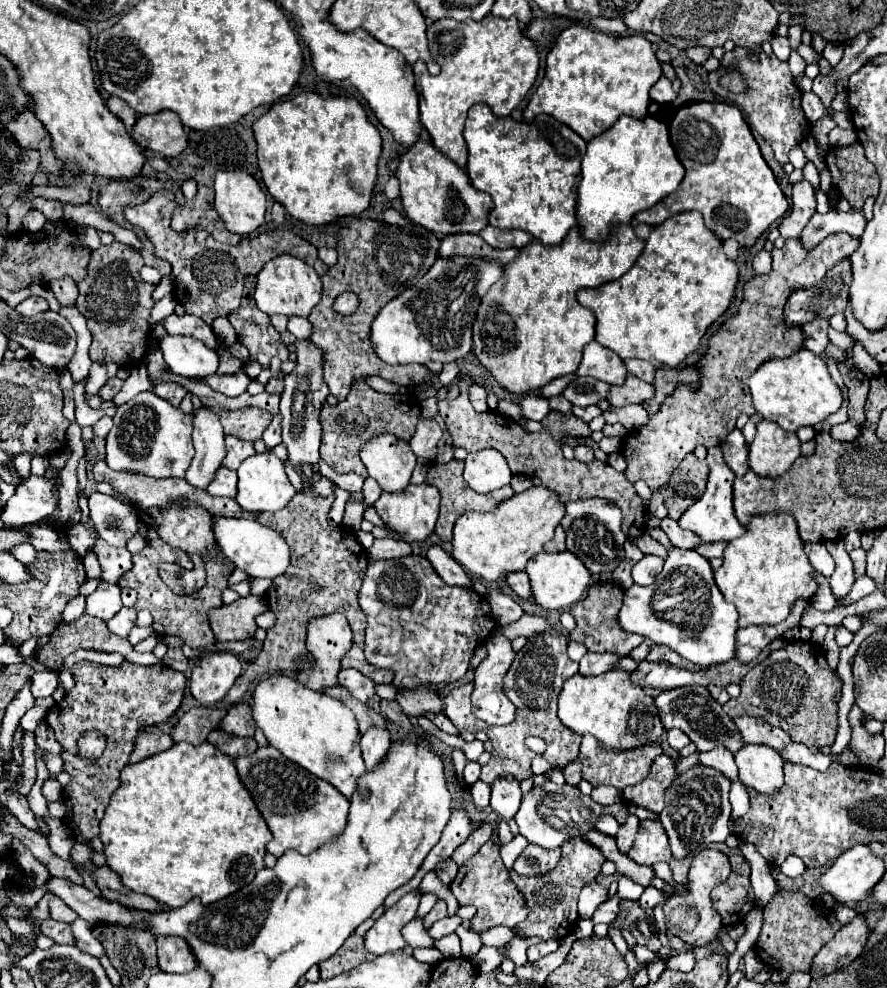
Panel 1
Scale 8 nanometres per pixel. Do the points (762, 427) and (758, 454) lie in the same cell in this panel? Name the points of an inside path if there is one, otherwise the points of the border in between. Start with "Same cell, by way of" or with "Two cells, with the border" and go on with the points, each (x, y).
Same cell, by way of (759, 441)

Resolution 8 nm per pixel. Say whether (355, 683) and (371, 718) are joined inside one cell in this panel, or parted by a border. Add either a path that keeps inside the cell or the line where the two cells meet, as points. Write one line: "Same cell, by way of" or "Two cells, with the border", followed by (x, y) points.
Two cells, with the border (338, 685), (342, 686), (344, 689), (347, 689), (348, 693), (351, 693), (355, 698), (357, 698), (357, 700), (360, 700), (364, 703), (368, 703)

